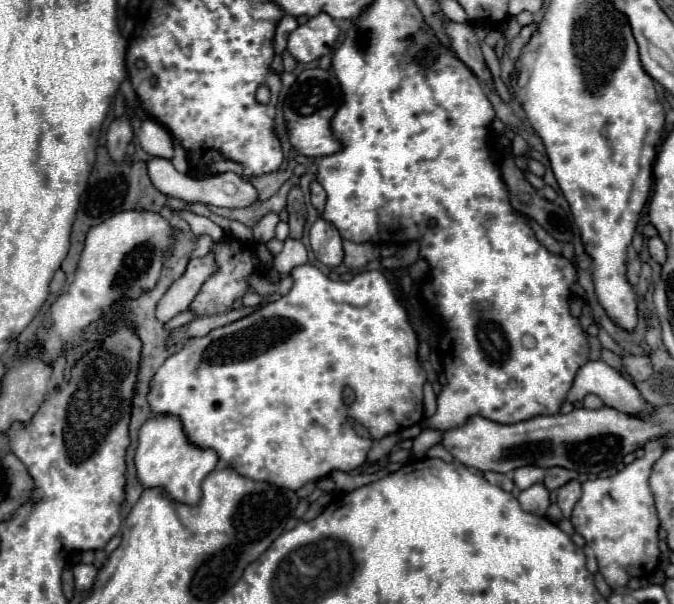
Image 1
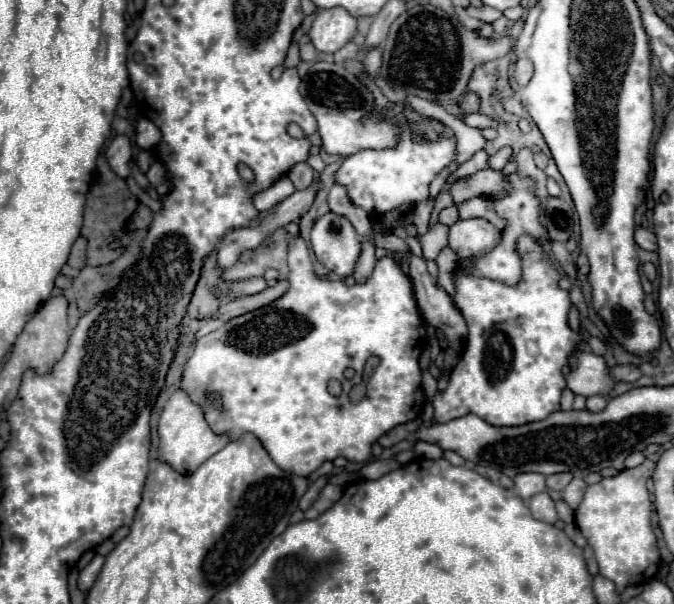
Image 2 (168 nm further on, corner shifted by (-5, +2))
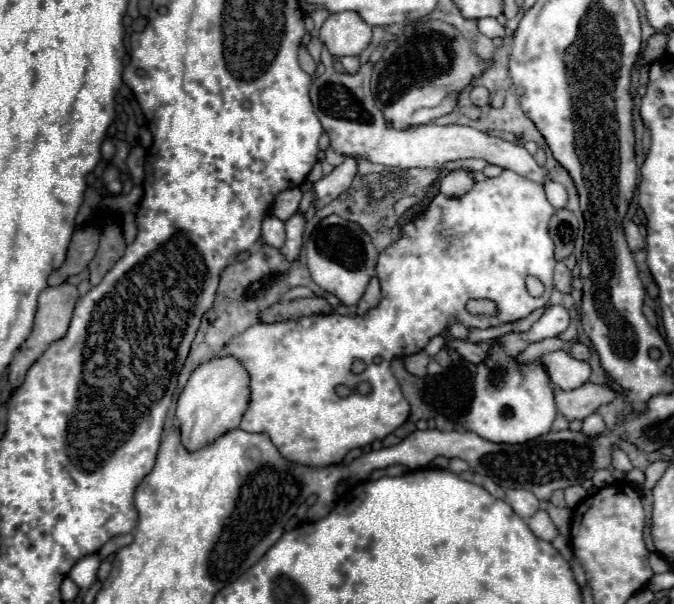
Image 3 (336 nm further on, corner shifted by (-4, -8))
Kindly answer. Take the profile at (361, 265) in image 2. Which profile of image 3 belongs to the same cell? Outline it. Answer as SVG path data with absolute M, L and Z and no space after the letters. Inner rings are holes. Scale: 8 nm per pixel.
M372 275L372 277L370 277L370 281L368 281L368 285L366 285L364 297L362 297L362 299L360 299L360 303L358 303L356 313L358 313L358 315L362 315L366 309L374 307L378 301L380 301L380 285L378 285L376 275Z

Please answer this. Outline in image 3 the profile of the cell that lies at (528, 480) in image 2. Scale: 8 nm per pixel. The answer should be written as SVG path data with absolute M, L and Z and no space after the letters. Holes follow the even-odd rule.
M524 489L506 491L506 503L516 511L516 515L520 515L524 519L532 517L540 509L540 501L536 499L536 495L532 495L532 491L524 491Z

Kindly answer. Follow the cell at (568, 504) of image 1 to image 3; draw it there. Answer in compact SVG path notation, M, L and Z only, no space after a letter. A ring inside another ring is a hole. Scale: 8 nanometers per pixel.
M572 485L572 487L568 487L564 493L566 493L566 505L568 505L570 509L574 509L576 505L580 505L580 503L586 499L586 495L588 495L582 485Z

